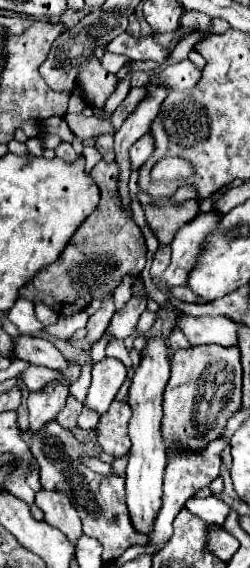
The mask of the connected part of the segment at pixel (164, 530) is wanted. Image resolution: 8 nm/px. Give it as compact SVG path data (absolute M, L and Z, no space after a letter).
M218 438L204 452L174 450L168 456L168 466L166 466L166 476L164 476L164 504L158 512L154 532L150 534L150 544L166 544L172 536L172 522L174 522L176 514L184 508L186 500L192 498L200 488L210 486L210 482L220 476L220 464L222 464L220 462L220 452L228 446L228 442L230 442L228 438Z

